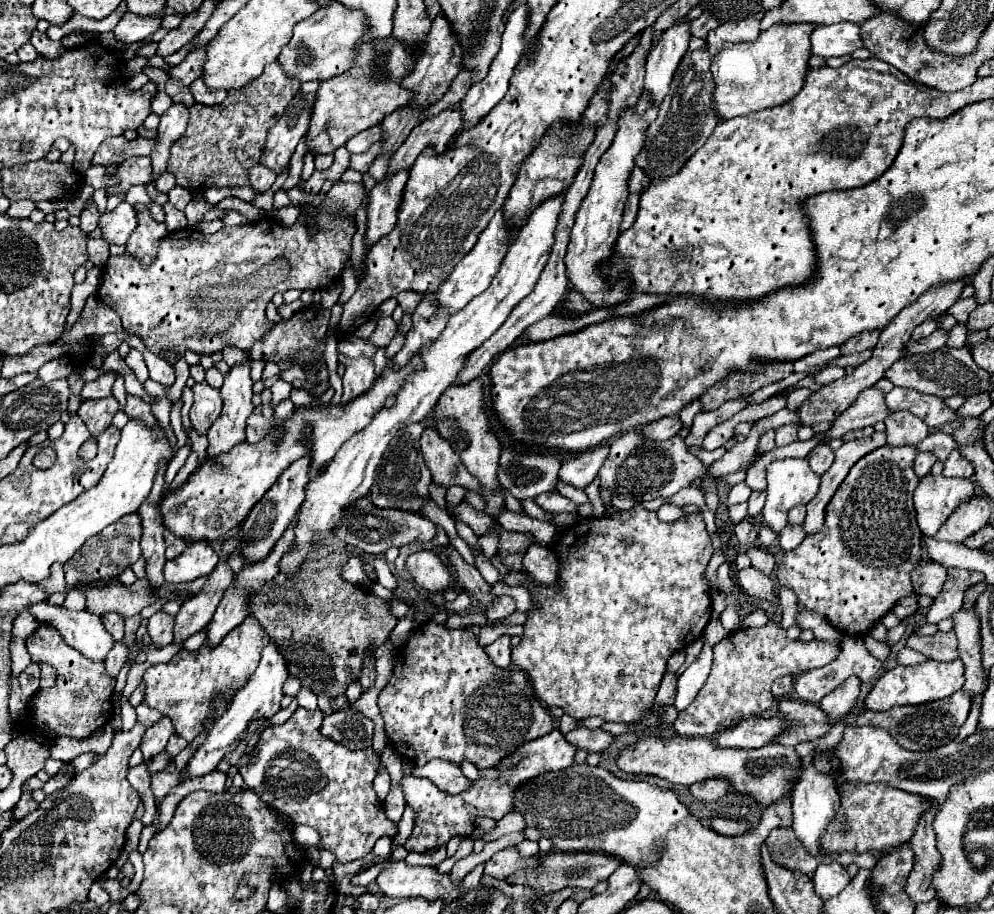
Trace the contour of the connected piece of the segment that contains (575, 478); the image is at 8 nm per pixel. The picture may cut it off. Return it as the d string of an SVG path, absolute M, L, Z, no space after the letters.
M598 446L588 452L580 452L576 456L570 456L562 468L560 468L560 480L564 484L570 484L574 488L584 490L598 474L602 462L608 456L608 446Z

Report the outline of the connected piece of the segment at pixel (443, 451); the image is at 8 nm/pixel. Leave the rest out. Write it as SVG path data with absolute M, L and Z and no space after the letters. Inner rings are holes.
M426 426L420 438L420 448L426 460L426 466L432 472L432 482L442 486L464 486L482 496L480 483L462 464L460 456L452 450L452 446L442 440L440 432L436 432L434 426Z

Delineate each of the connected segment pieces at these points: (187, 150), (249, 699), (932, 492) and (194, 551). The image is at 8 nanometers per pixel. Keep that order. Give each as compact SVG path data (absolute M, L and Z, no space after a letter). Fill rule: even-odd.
M272 62L256 80L252 80L252 84L232 90L222 104L192 104L190 122L184 136L170 148L168 172L174 174L176 186L188 188L196 194L202 194L212 186L248 186L248 168L254 168L260 162L260 152L264 150L268 130L272 124L276 124L276 120L280 120L284 108L298 90L300 80L284 76L280 62ZM234 94L236 100L232 100Z
M268 644L262 650L260 664L258 664L256 672L250 676L248 684L242 690L236 692L236 696L230 702L228 712L214 724L214 728L210 730L208 738L204 740L204 744L196 750L196 754L188 762L190 778L204 776L204 774L212 772L218 766L218 762L224 758L224 754L230 752L232 748L236 748L236 744L244 736L244 730L246 730L250 720L256 720L256 718L262 718L262 716L264 718L272 718L280 710L280 700L284 696L282 694L282 684L284 684L286 678L288 678L288 670L286 670L286 662L284 662L282 654L278 652L278 648L274 644Z
M924 476L914 490L916 520L924 536L934 536L946 518L970 496L974 484L964 478Z
M194 542L178 558L164 564L164 580L170 584L192 582L200 576L210 574L212 568L216 568L218 560L218 554L208 546L208 542Z

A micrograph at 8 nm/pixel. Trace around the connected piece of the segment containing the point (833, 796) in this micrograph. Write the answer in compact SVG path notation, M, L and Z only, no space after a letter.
M814 766L804 768L800 782L794 788L792 794L792 812L794 812L794 824L792 830L796 832L796 836L802 840L802 844L808 848L808 854L822 860L824 858L824 850L822 850L822 836L828 830L828 824L832 824L832 818L836 818L836 812L840 810L840 796L836 790L836 780L834 776L828 774L820 774Z

